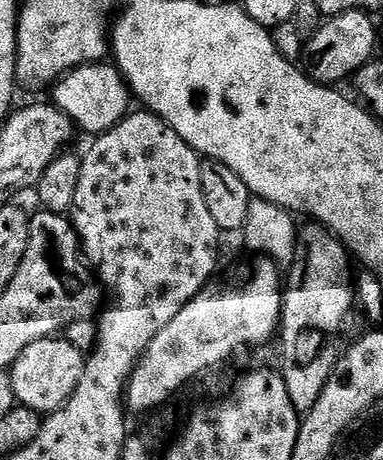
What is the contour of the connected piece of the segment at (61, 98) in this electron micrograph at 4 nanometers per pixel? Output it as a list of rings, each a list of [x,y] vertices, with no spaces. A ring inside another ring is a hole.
[[[108,62],[84,64],[72,72],[60,77],[51,89],[51,103],[72,119],[73,125],[84,132],[103,134],[129,115],[134,104],[134,97],[124,81],[124,75]]]

